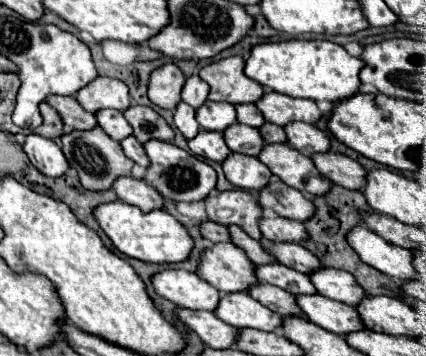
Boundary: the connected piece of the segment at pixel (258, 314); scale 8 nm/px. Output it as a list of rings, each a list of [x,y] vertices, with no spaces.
[[[244,292],[226,294],[220,300],[220,308],[216,308],[214,314],[236,328],[256,328],[264,332],[276,332],[282,326],[280,314],[270,312],[266,306],[262,306],[258,300]]]

